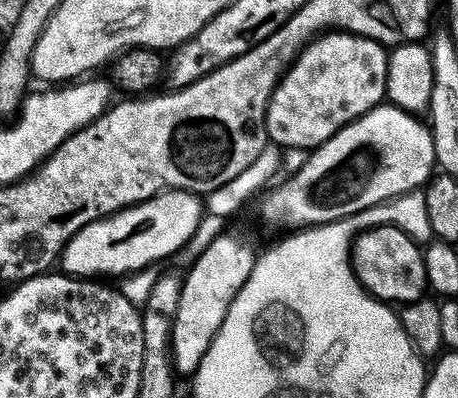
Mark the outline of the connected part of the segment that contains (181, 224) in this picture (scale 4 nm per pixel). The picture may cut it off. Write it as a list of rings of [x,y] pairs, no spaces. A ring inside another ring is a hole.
[[[166,189],[156,197],[139,202],[122,209],[114,215],[102,217],[97,221],[85,225],[70,239],[59,258],[60,268],[69,276],[93,279],[103,275],[119,275],[118,277],[150,268],[158,264],[164,257],[173,257],[181,252],[191,239],[192,233],[199,225],[203,214],[202,198],[195,193],[183,189]]]

